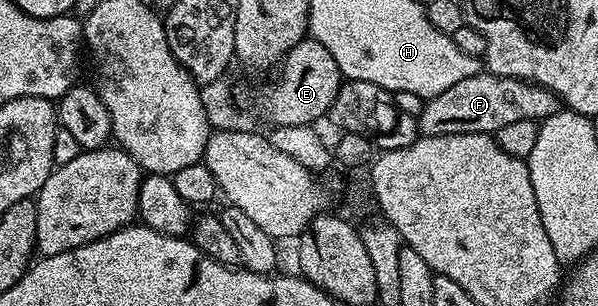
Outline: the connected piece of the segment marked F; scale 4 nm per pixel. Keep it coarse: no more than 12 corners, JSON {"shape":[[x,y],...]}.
{"shape":[[482,69],[425,100],[422,136],[544,121],[559,100]]}

